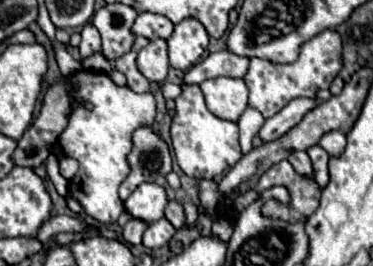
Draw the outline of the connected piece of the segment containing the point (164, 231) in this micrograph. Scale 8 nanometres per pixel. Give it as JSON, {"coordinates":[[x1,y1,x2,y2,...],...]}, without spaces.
{"coordinates":[[160,219,160,221,154,221,146,227,144,231,144,237,142,237,142,243,144,247,148,249,158,249,162,245,166,245,170,241,170,237,174,235,174,227,170,225,168,219]]}

